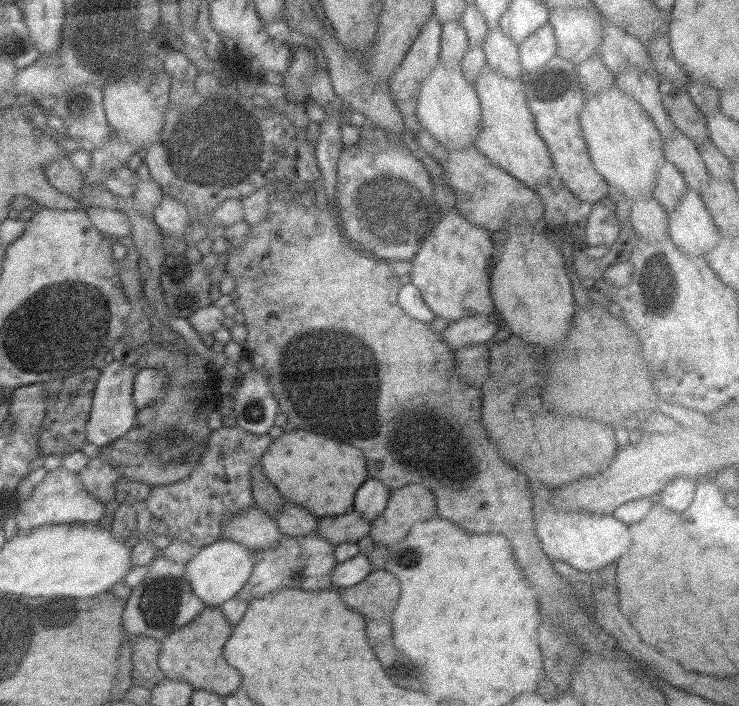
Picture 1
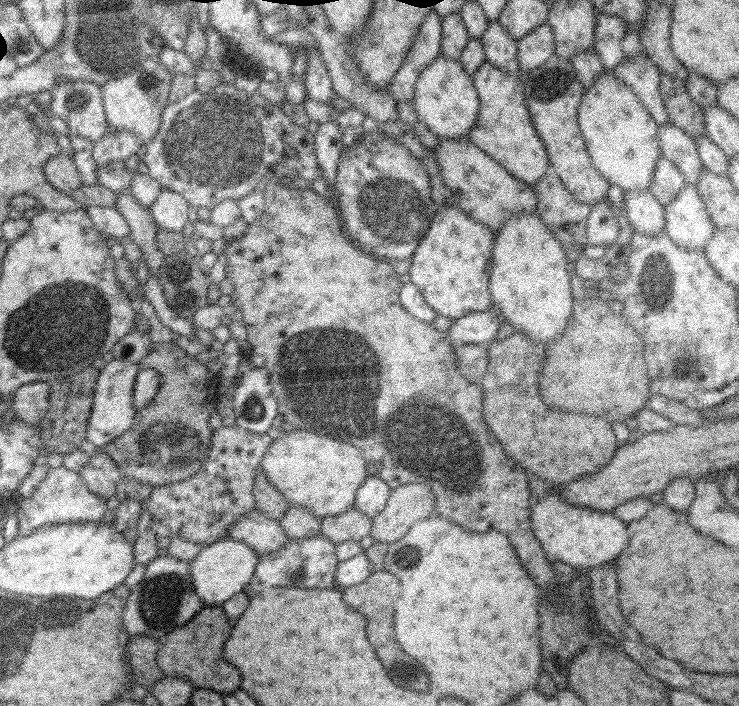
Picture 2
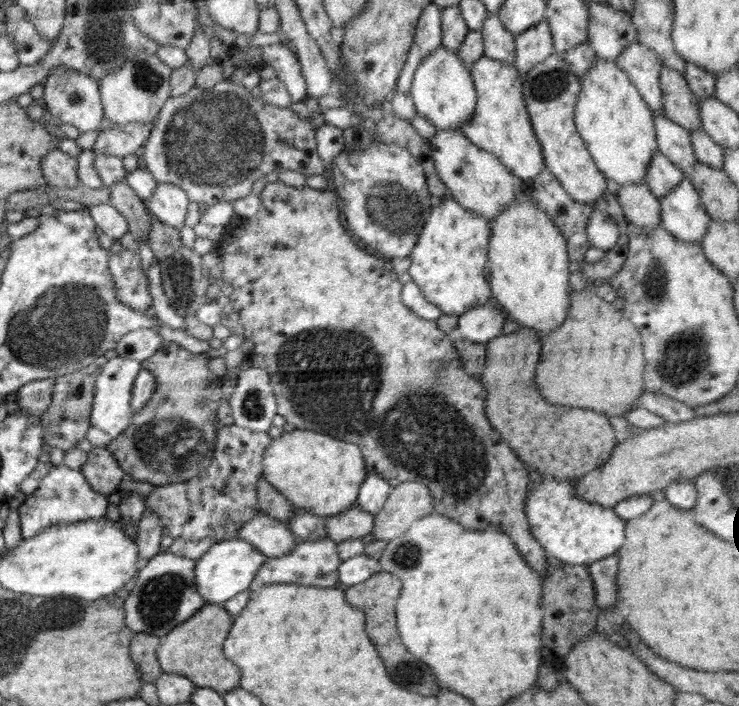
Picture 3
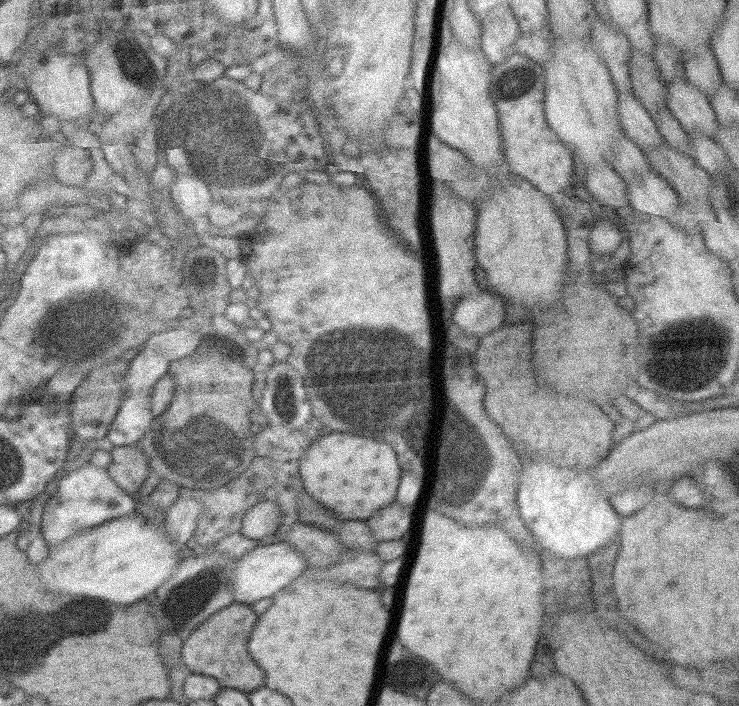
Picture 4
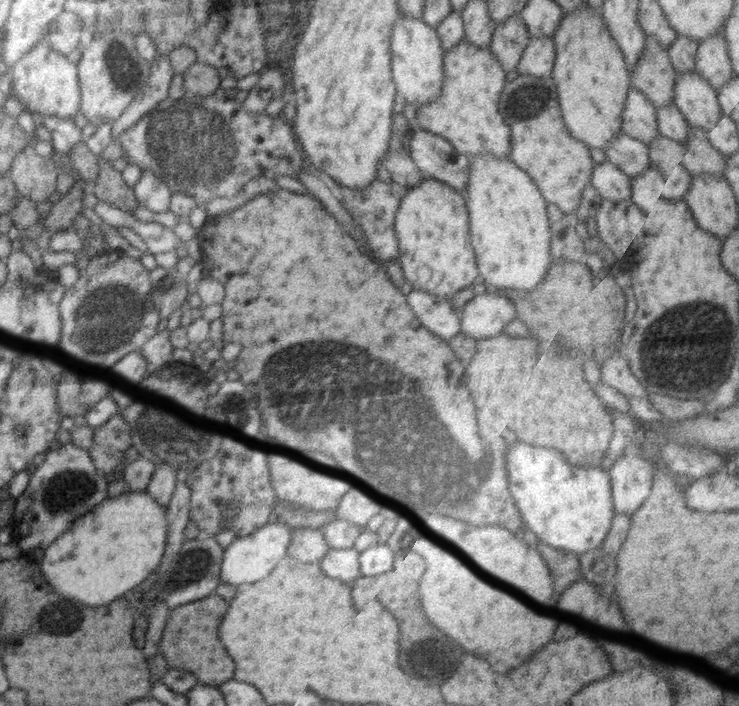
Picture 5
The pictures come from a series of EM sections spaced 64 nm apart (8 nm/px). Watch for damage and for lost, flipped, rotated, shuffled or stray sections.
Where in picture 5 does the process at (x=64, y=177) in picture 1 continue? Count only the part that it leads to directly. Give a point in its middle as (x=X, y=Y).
(x=35, y=177)

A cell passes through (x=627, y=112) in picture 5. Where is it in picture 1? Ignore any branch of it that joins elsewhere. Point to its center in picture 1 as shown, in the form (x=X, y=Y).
(x=682, y=153)

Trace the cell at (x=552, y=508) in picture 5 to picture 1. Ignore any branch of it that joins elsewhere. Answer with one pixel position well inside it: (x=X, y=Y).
(x=589, y=542)

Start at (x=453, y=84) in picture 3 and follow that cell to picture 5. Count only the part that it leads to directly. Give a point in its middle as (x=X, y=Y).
(x=417, y=58)

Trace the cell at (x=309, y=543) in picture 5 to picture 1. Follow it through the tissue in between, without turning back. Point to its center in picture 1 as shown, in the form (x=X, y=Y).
(x=252, y=528)

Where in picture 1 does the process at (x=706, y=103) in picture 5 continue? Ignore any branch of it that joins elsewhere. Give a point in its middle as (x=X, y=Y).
(x=729, y=137)

